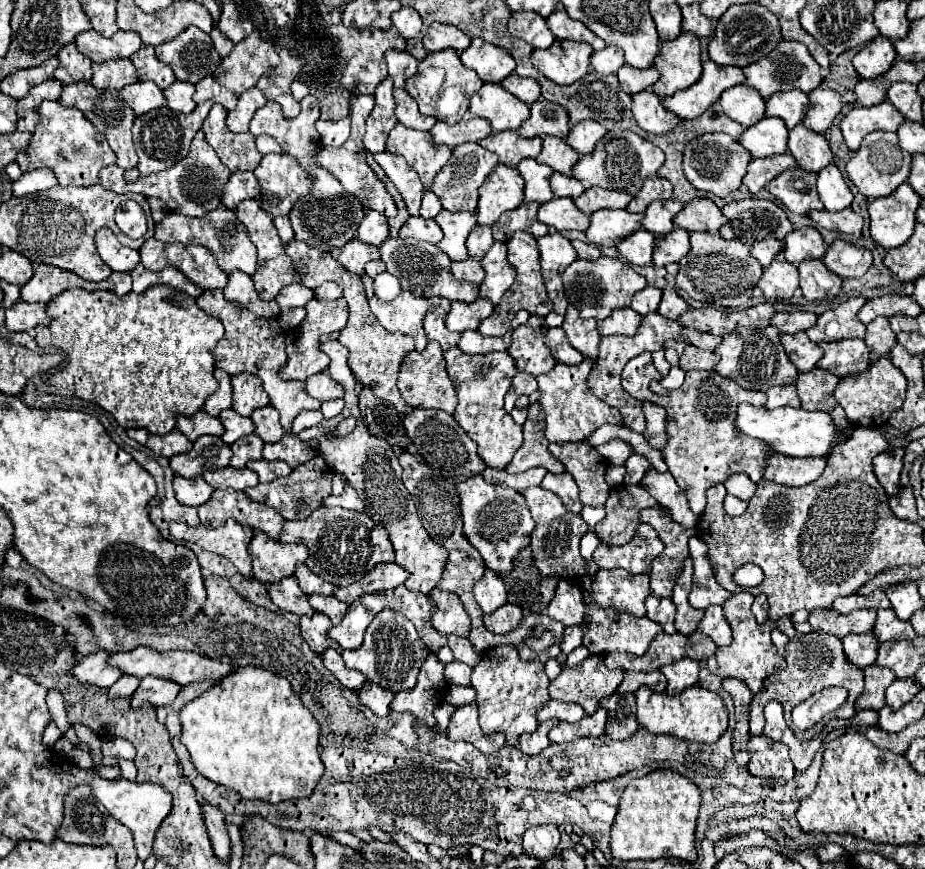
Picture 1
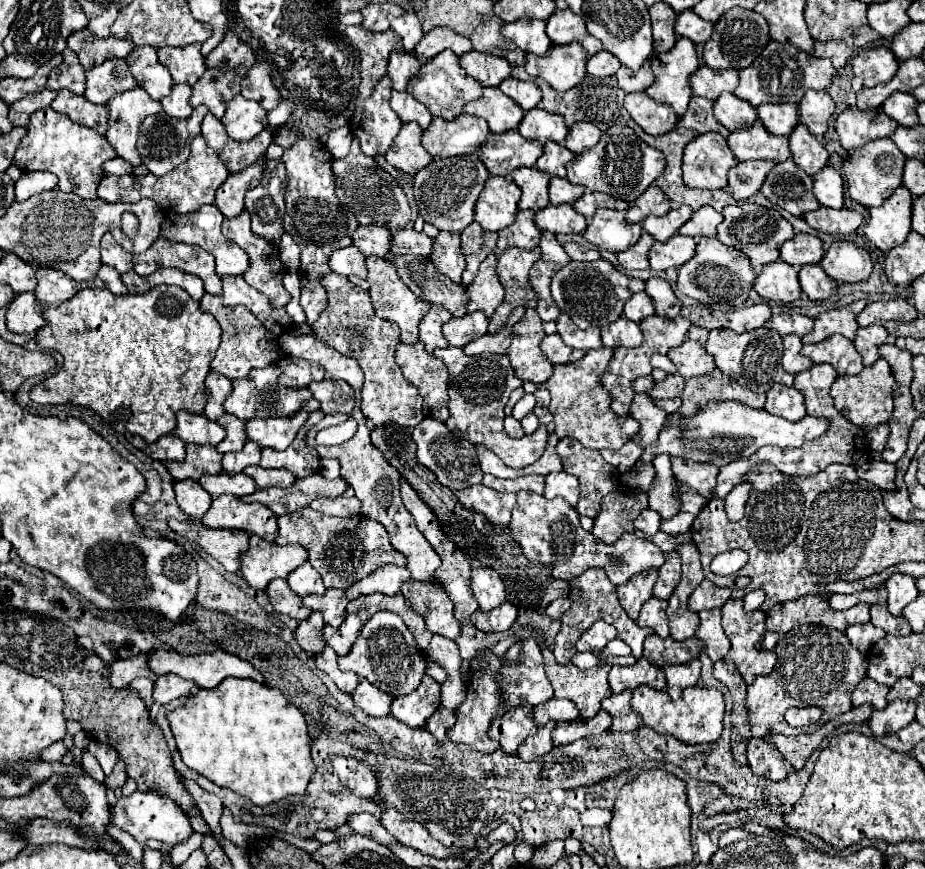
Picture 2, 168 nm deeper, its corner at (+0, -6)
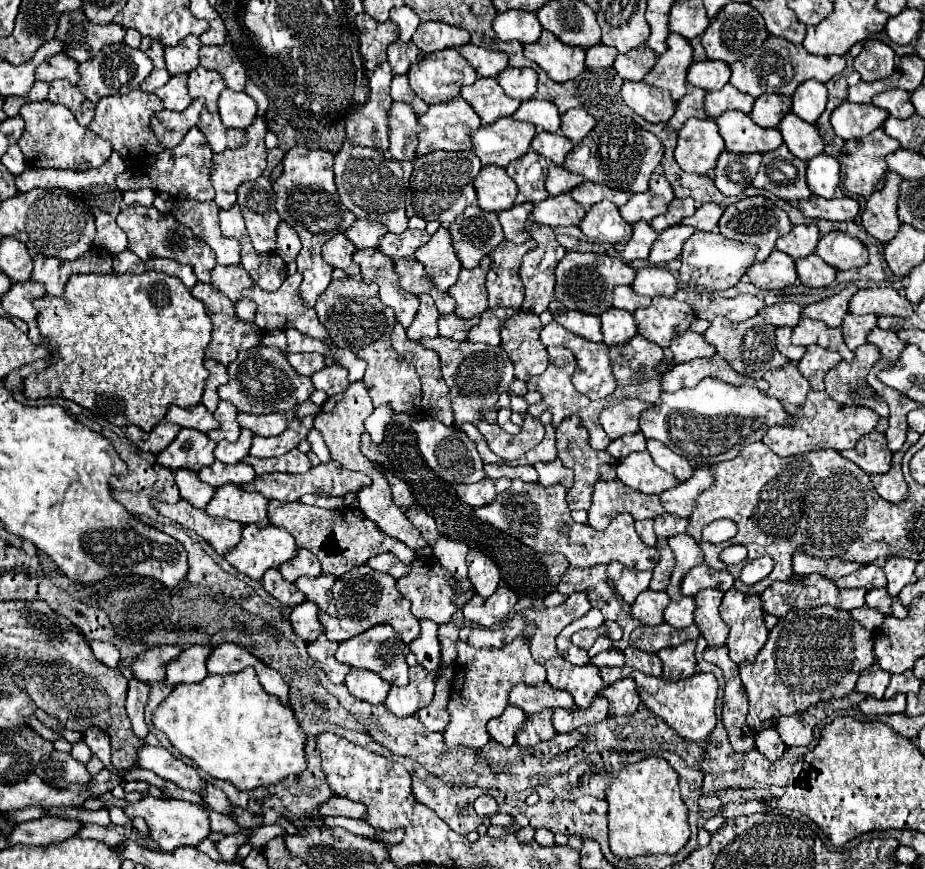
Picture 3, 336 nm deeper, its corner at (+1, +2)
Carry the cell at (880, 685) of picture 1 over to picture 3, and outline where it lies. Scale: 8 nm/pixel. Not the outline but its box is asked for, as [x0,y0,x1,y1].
[856,664,890,698]

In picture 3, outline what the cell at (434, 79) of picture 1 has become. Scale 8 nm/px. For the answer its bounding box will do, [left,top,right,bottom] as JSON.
[408,48,478,102]

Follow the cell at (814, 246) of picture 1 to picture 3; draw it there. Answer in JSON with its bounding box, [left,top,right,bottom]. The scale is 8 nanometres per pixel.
[776,224,820,260]

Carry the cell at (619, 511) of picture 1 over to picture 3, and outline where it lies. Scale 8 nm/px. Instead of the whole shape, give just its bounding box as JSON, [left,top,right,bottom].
[588,480,666,530]

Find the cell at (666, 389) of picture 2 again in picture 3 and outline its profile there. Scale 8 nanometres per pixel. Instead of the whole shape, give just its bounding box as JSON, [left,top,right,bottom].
[636,296,694,348]

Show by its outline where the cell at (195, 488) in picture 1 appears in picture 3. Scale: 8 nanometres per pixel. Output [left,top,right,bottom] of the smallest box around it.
[174,468,214,508]

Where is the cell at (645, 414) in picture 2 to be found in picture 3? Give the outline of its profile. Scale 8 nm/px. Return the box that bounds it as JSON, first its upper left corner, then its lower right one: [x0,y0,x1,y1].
[600,398,650,440]

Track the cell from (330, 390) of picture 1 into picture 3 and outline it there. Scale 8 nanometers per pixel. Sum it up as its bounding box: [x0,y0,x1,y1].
[310,364,350,396]

